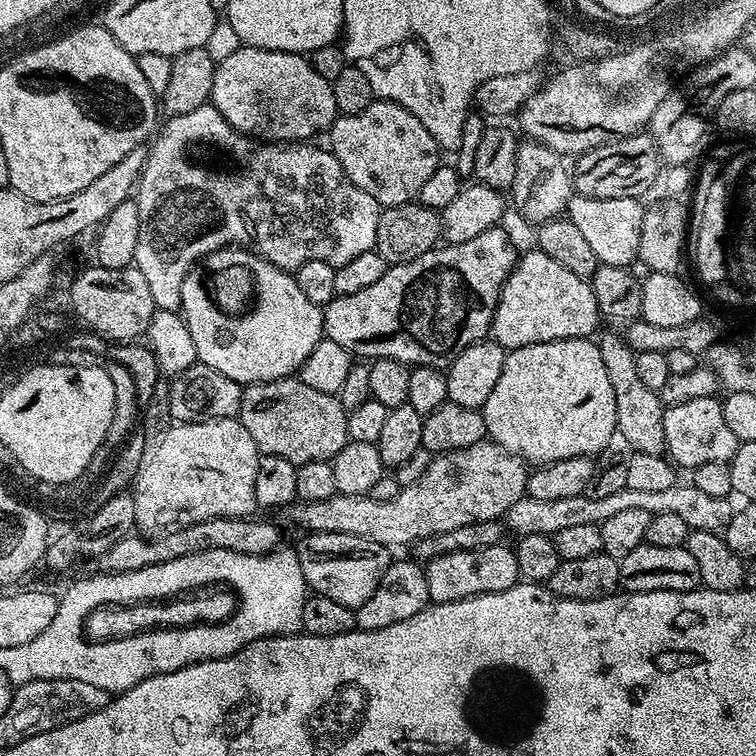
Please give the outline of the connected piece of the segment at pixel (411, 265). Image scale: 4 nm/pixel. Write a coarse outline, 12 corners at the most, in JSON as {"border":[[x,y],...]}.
{"border":[[497,226],[323,305],[356,358],[448,369],[518,263]]}

